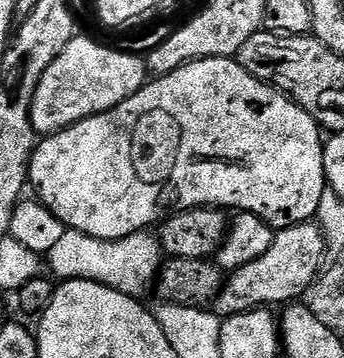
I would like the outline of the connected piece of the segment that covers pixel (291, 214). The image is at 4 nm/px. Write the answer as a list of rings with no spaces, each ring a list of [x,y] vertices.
[[[220,56],[192,60],[179,70],[150,79],[136,94],[112,108],[110,112],[100,112],[91,118],[75,122],[62,132],[54,132],[53,135],[44,137],[33,150],[33,160],[29,164],[29,184],[37,191],[34,192],[36,199],[45,204],[47,210],[51,210],[51,214],[55,214],[55,218],[65,224],[66,229],[104,240],[118,240],[152,229],[160,225],[165,217],[175,212],[185,212],[189,208],[233,208],[232,210],[237,212],[250,212],[263,218],[263,222],[270,224],[274,230],[280,230],[312,221],[316,217],[319,202],[327,191],[324,153],[323,129],[311,118],[311,114],[307,114],[307,110],[303,110],[272,84],[256,80],[251,74],[247,74],[247,70],[243,70],[243,66],[238,64],[236,59]]]

